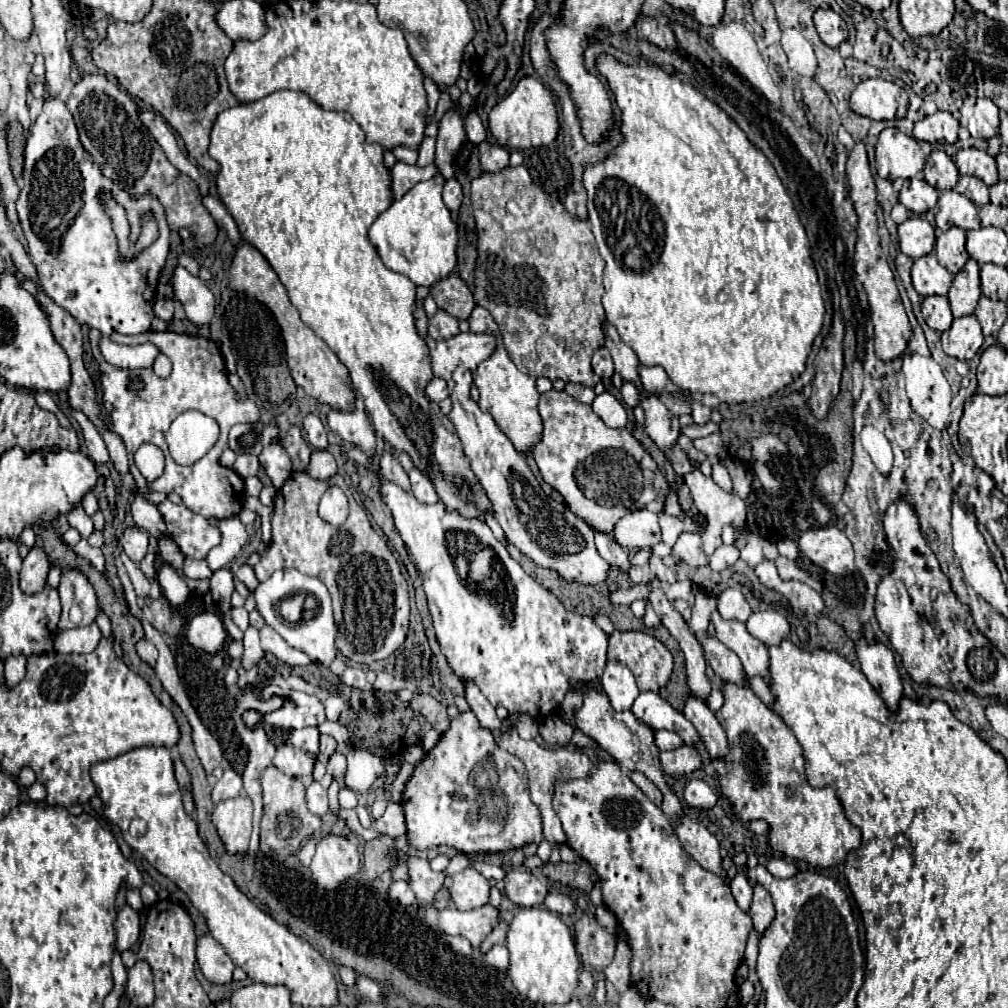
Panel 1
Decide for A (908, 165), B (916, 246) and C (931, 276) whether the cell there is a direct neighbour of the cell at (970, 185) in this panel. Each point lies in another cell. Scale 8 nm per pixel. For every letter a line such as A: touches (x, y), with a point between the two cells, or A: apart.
A: apart
B: apart
C: apart

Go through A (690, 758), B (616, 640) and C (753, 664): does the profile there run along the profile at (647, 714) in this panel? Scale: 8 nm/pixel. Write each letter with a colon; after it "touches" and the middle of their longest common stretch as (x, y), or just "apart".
A: touches (698, 751)
B: touches (649, 690)
C: apart

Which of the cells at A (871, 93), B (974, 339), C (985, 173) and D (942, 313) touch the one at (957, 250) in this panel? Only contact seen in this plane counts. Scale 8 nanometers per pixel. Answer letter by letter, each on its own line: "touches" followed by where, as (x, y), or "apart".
A: apart
B: apart
C: apart
D: apart

